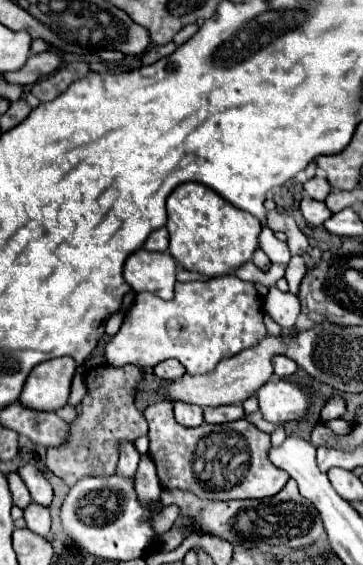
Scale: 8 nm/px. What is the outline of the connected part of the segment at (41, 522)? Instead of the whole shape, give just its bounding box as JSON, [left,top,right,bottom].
[24,503,50,537]

